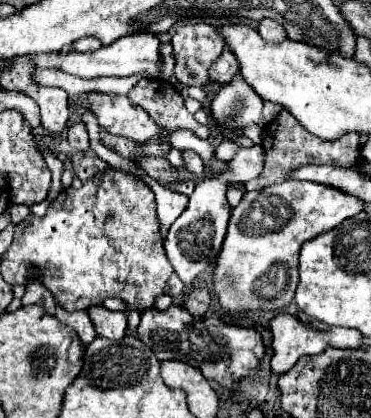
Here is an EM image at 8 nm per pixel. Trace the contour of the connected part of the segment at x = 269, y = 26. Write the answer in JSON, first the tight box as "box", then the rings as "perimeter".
{"box":[257,19,285,43],"perimeter":[[[261,19],[257,23],[257,33],[269,41],[269,43],[279,43],[279,41],[285,41],[285,29],[273,21],[273,19]]]}

